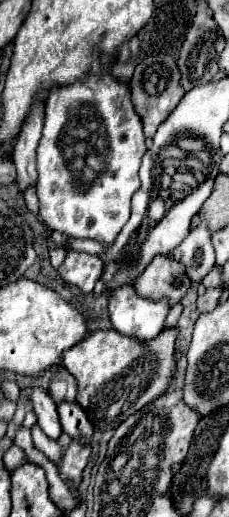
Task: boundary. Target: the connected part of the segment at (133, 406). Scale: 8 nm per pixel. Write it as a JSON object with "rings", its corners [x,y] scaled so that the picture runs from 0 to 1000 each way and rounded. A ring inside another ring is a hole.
{"rings":[[[725,634],[646,662],[507,638],[428,638],[279,681],[279,708],[341,739],[332,778],[367,789],[410,828],[445,836],[498,832],[541,809],[734,754],[769,731],[769,654],[777,634]]]}

